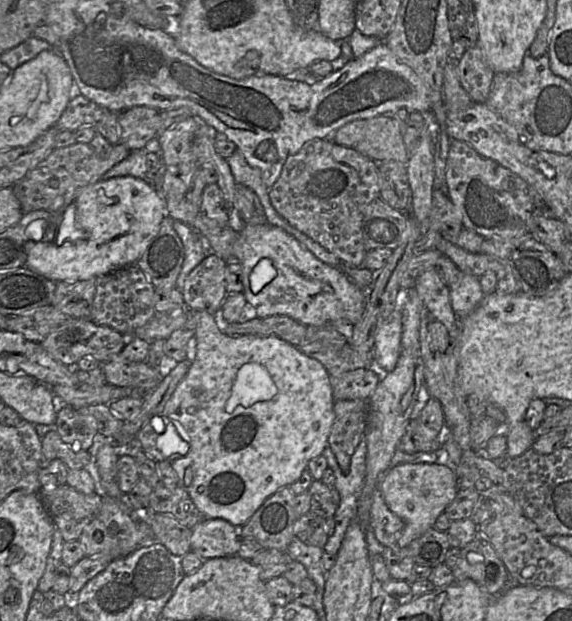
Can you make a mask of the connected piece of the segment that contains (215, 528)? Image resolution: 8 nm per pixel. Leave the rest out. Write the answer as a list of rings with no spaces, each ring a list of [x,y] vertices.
[[[204,519],[191,529],[191,551],[204,560],[237,555],[240,543],[238,529],[223,519]]]

